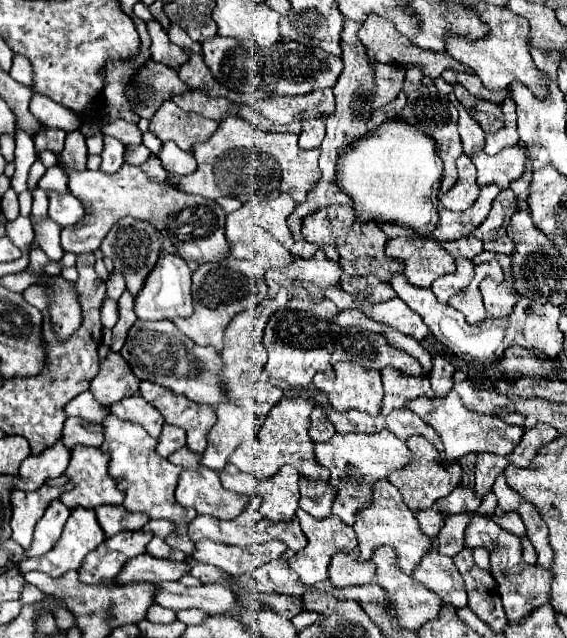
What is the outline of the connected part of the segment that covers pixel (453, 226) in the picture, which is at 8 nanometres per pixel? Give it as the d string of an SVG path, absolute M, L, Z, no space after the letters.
M495 185L483 187L479 193L479 199L463 213L449 213L447 209L441 209L439 225L435 227L435 239L437 241L455 241L461 237L467 237L477 225L485 221L485 217L491 211L493 199L501 191Z

